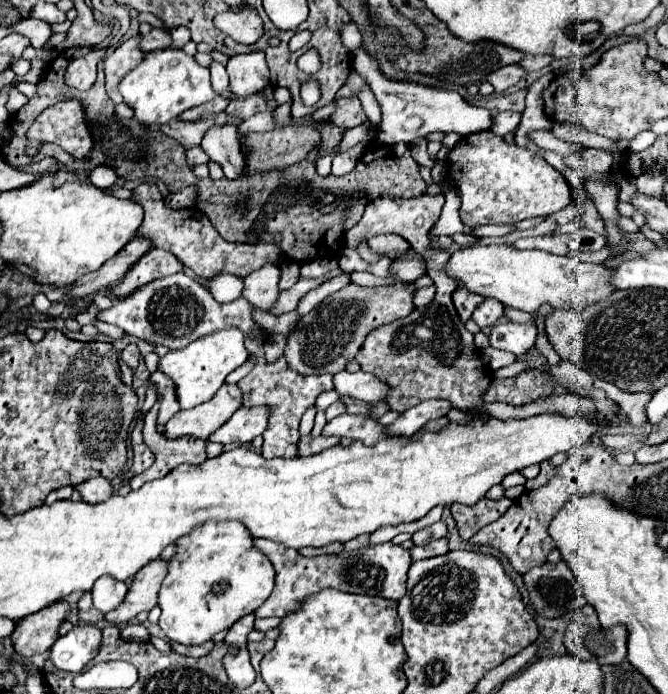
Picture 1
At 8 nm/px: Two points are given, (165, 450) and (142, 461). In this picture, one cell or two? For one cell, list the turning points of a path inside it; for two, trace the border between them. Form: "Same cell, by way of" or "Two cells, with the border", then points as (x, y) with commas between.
Two cells, with the border (131, 479), (135, 475), (139, 475), (139, 473), (149, 469), (155, 462), (155, 454), (143, 441), (143, 426), (145, 425), (146, 415)

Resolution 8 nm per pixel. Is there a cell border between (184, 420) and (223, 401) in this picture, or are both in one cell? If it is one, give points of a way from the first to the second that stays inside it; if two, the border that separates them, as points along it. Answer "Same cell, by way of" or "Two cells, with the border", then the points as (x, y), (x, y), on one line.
Same cell, by way of (204, 414)

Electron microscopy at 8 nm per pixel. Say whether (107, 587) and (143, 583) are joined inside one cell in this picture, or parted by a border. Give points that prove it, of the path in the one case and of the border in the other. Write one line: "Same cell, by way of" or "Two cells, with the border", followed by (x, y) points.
Two cells, with the border (105, 614), (110, 613), (121, 605), (128, 593), (128, 588)

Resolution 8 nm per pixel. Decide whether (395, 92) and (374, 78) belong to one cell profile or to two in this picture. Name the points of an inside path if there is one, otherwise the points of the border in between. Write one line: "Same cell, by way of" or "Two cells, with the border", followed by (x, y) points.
Same cell, by way of (384, 85)

